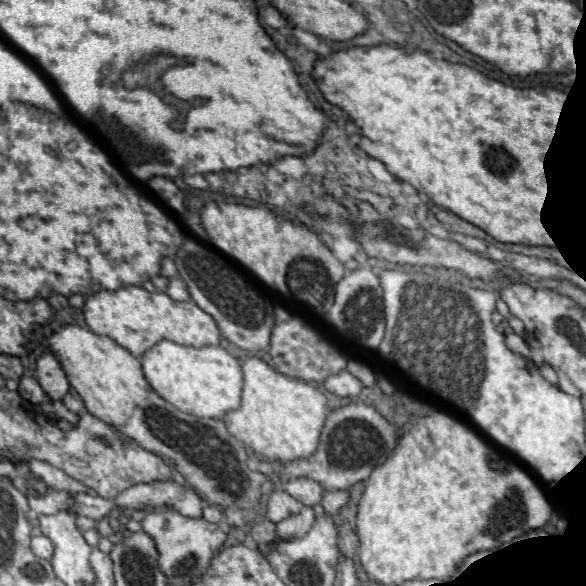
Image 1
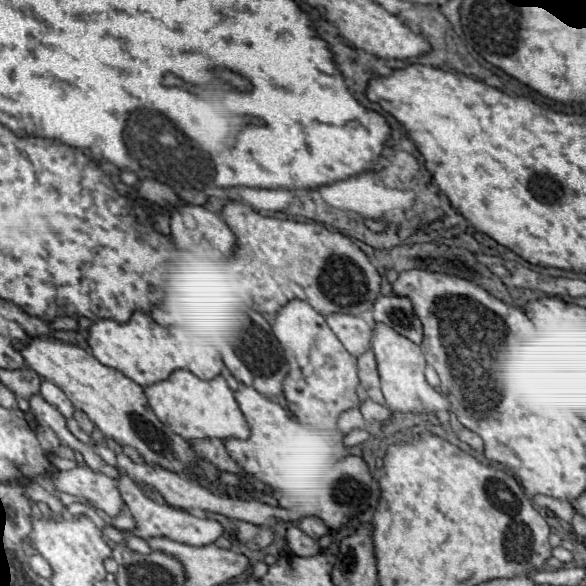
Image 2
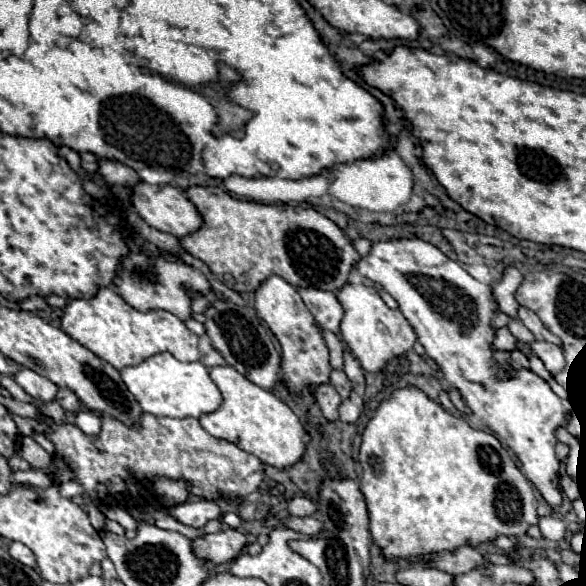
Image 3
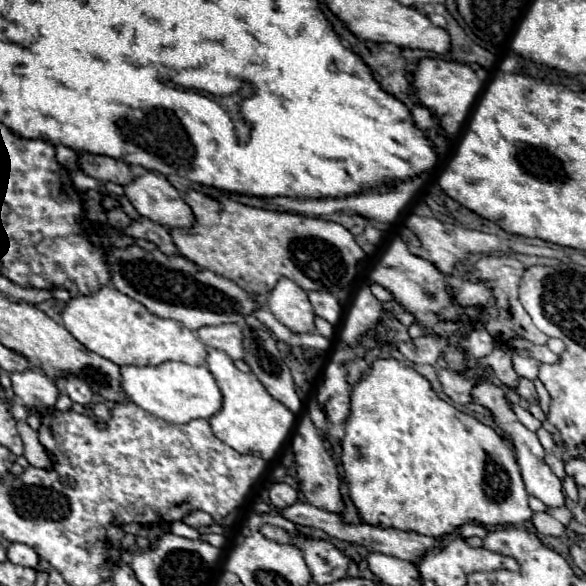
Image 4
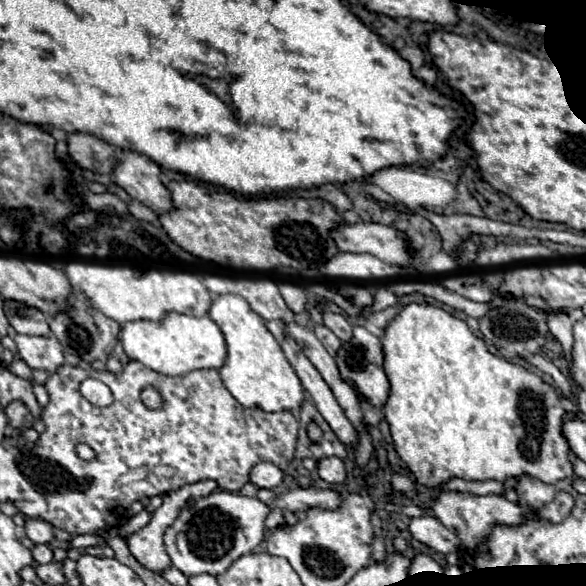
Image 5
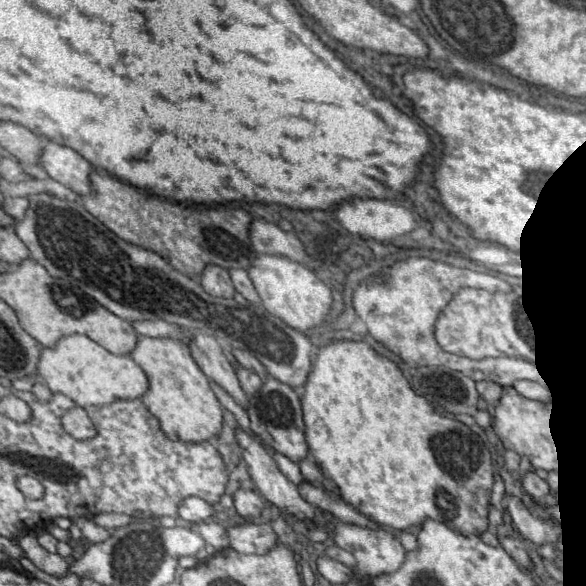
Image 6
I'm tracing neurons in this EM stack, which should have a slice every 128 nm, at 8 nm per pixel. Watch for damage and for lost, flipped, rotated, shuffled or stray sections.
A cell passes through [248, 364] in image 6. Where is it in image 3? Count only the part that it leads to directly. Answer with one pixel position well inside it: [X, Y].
[341, 384]

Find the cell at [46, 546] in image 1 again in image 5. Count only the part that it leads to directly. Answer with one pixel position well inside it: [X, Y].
[41, 533]

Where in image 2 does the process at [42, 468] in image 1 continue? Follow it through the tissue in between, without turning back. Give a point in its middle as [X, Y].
[126, 523]

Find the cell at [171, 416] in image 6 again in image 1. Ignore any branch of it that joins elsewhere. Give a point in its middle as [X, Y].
[282, 419]

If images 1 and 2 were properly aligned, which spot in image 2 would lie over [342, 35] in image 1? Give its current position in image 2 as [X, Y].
[382, 53]

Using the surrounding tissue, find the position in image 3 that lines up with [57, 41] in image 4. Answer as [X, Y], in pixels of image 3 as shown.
[52, 38]

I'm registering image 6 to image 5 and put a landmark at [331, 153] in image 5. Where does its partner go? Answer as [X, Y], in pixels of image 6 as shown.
[276, 172]

